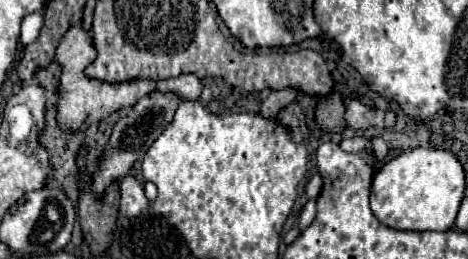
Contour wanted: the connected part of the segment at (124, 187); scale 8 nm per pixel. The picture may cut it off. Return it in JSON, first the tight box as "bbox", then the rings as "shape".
{"bbox":[119,176,149,218],"shape":[[[125,176],[123,182],[121,182],[119,212],[127,218],[137,218],[137,216],[149,212],[149,200],[145,198],[145,192],[143,192],[141,184],[133,176]]]}

